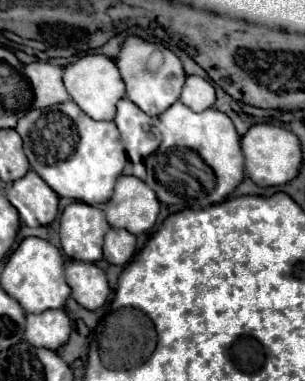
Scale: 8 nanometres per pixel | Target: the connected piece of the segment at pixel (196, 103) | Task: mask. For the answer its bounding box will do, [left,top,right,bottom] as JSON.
[180,75,216,111]

